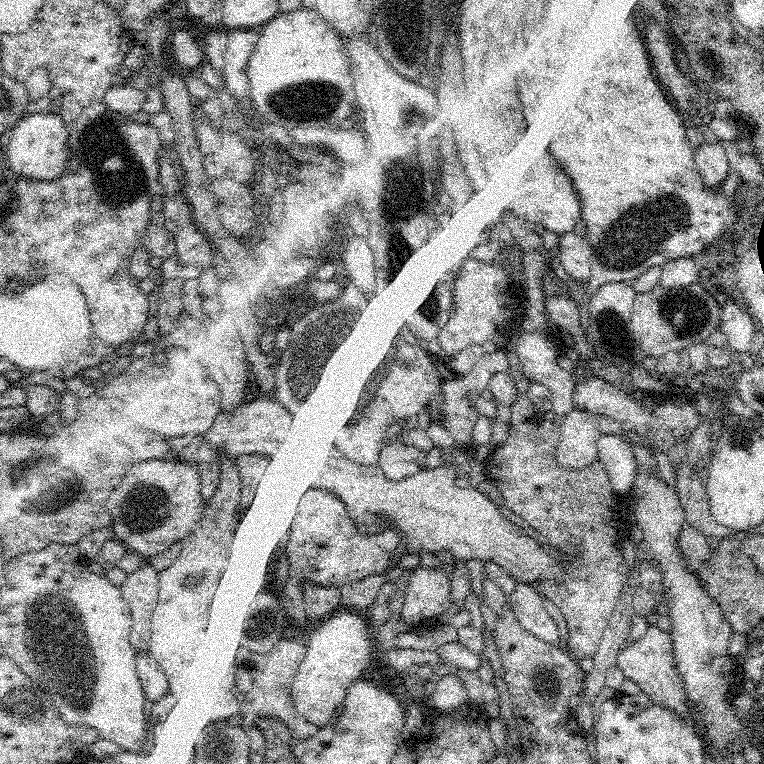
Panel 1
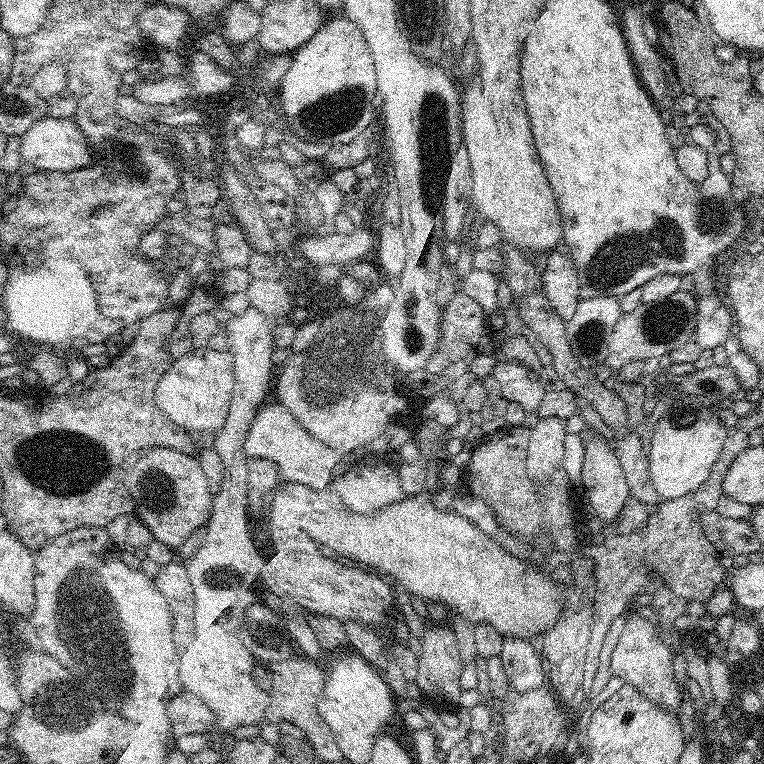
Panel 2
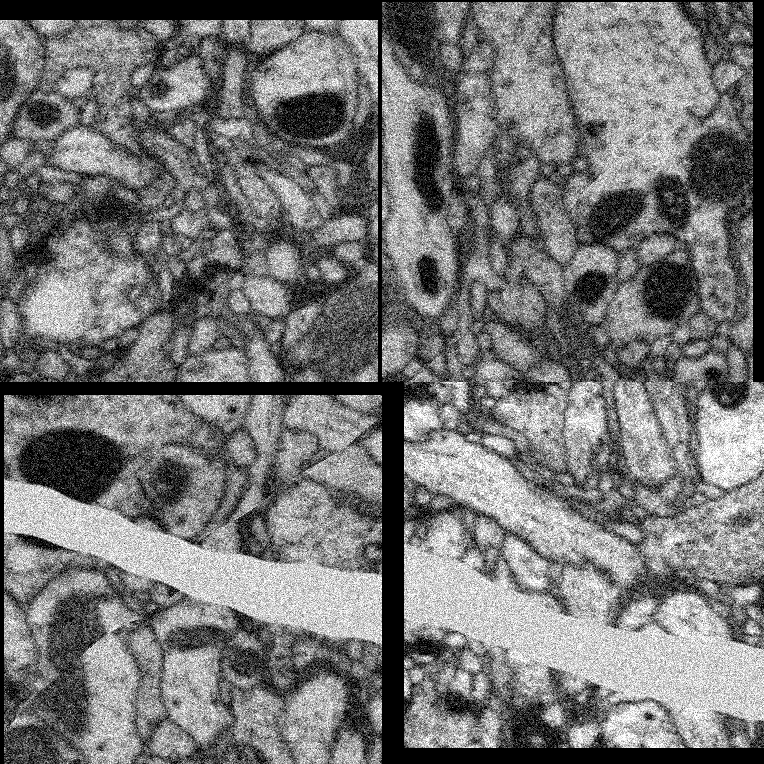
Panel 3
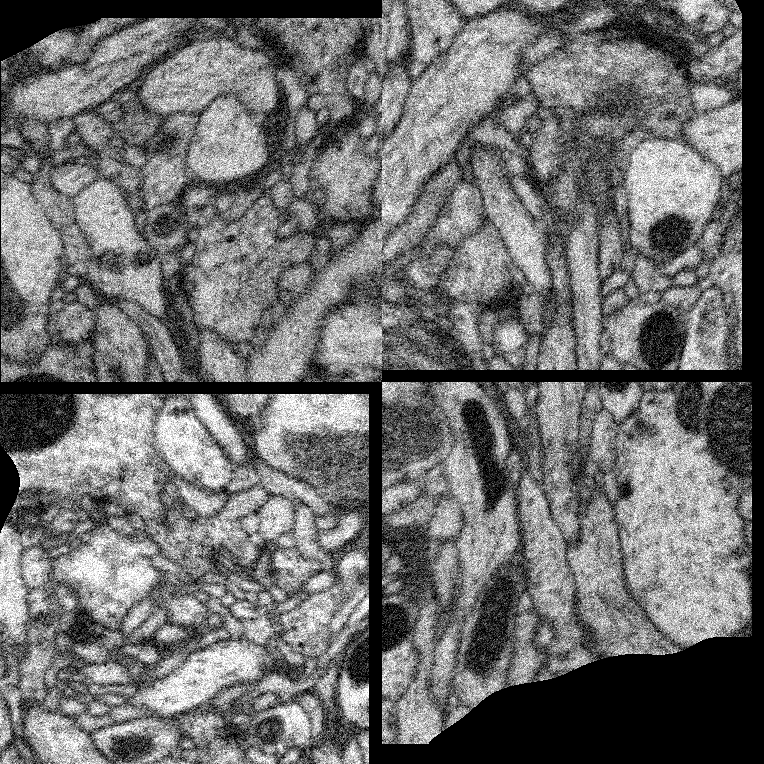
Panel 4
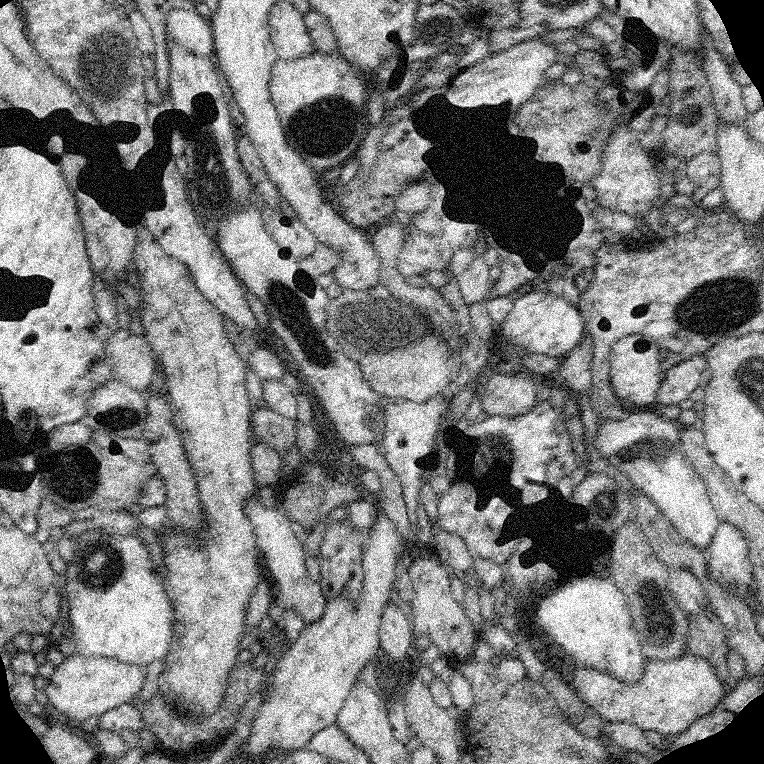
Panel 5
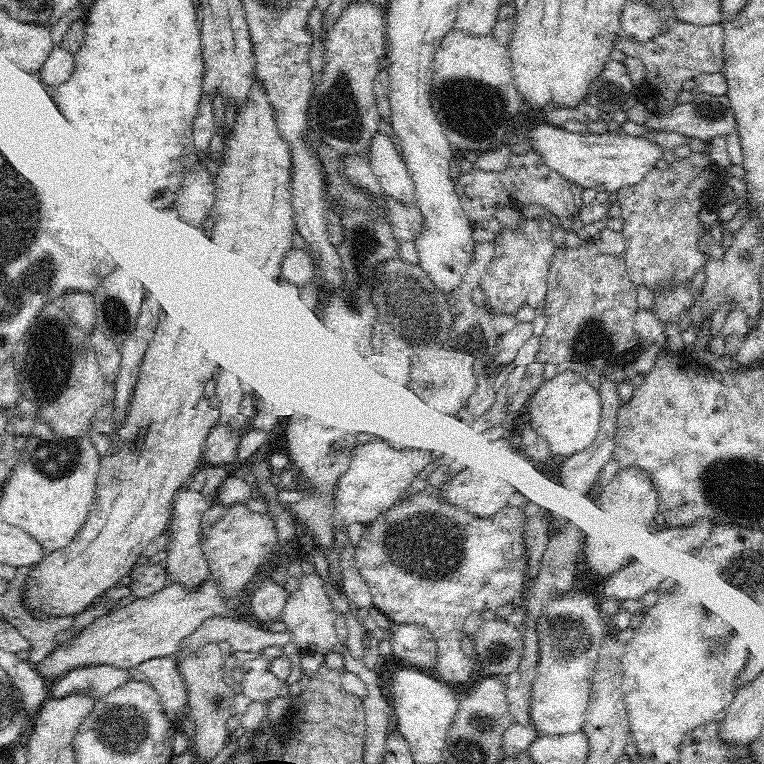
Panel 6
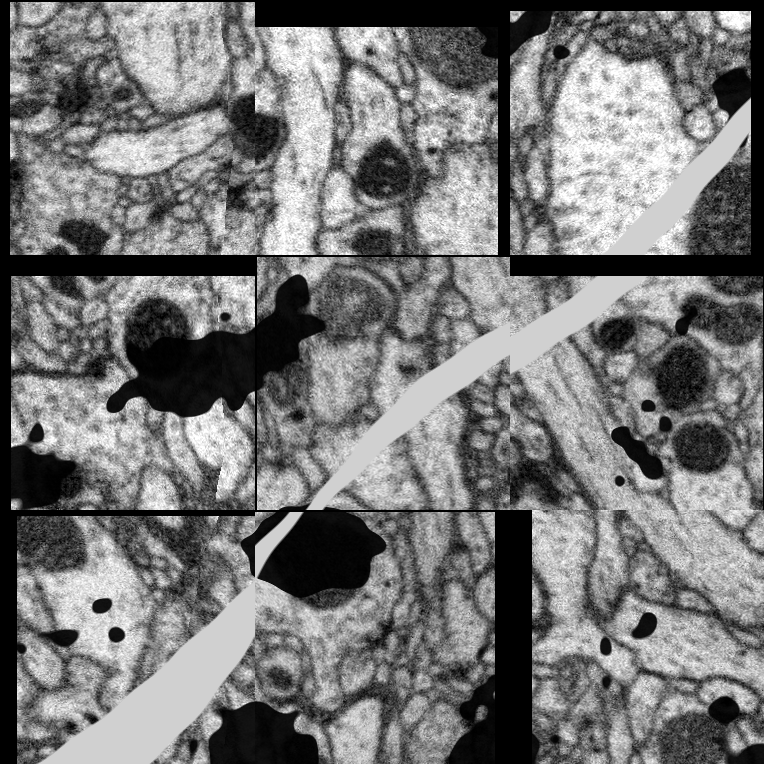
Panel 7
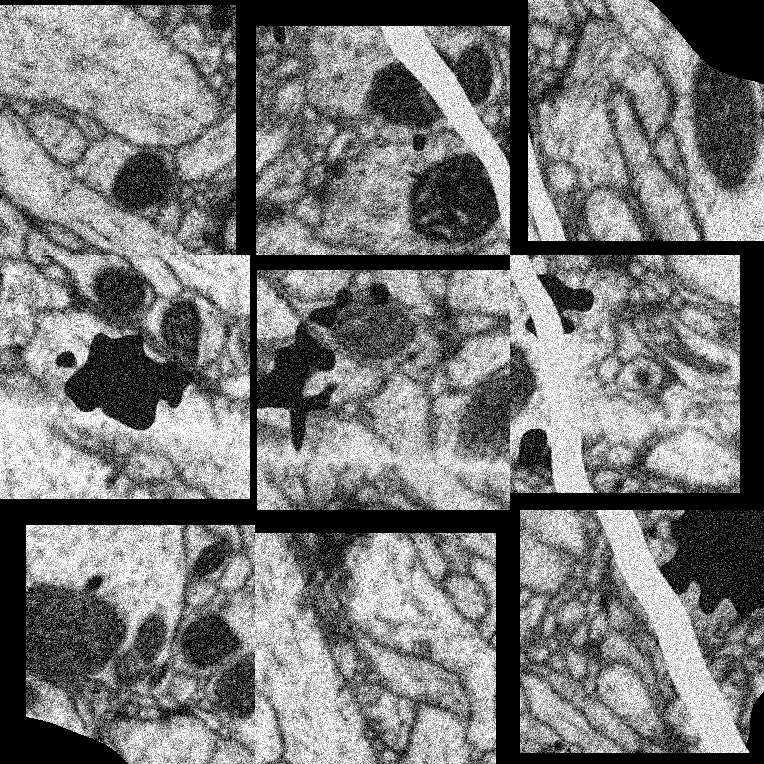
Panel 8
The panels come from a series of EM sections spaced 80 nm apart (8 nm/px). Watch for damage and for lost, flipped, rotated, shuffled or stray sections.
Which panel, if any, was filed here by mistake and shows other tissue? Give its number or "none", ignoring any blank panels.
none

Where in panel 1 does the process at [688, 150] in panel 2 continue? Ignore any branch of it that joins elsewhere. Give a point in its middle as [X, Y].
[711, 163]

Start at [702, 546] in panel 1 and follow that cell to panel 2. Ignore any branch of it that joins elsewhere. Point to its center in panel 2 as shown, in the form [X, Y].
[634, 516]

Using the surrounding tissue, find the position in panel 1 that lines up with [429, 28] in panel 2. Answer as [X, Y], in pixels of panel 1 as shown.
[415, 59]

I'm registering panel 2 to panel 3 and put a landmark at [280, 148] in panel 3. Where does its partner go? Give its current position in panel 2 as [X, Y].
[299, 153]

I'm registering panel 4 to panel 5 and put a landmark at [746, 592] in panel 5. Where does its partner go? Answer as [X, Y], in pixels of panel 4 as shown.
[71, 148]

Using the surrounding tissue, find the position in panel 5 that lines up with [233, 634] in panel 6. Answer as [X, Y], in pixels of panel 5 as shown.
[381, 678]

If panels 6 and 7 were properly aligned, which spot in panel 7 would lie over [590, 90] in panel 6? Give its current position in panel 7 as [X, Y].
[143, 85]

